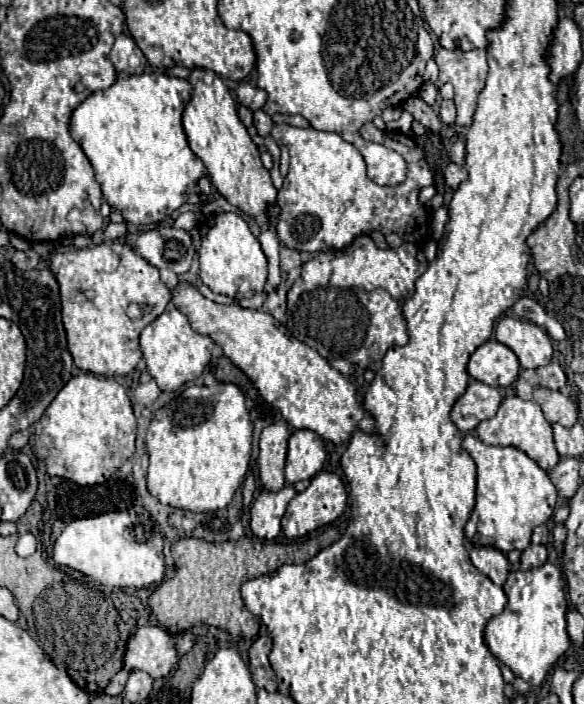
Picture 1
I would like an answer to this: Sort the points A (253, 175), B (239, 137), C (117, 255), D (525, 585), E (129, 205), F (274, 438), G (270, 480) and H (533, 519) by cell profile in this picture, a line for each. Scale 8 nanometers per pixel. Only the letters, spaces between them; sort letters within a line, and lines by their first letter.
A B
C
D
E
F G
H

